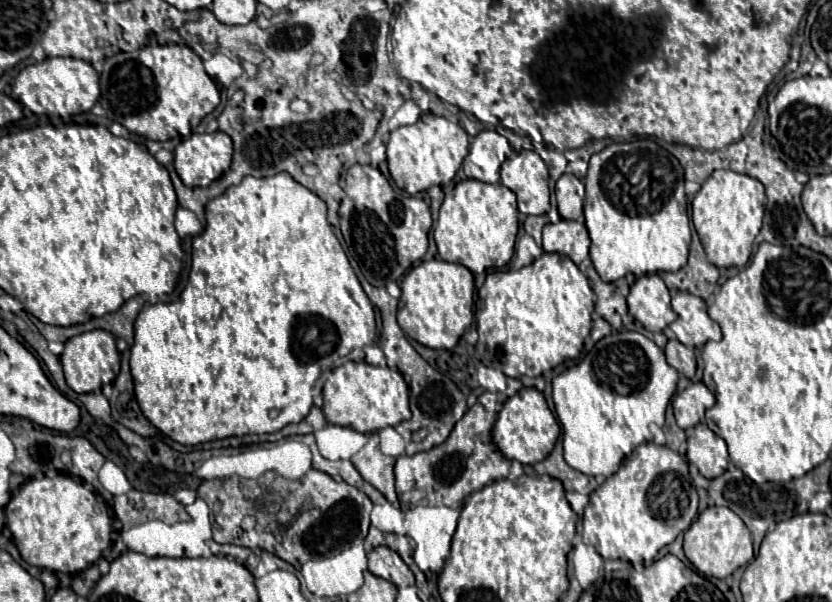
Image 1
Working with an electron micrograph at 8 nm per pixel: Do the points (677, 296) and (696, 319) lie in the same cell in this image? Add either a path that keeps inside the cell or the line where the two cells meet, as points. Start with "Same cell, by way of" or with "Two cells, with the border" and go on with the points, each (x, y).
Same cell, by way of (692, 304)

